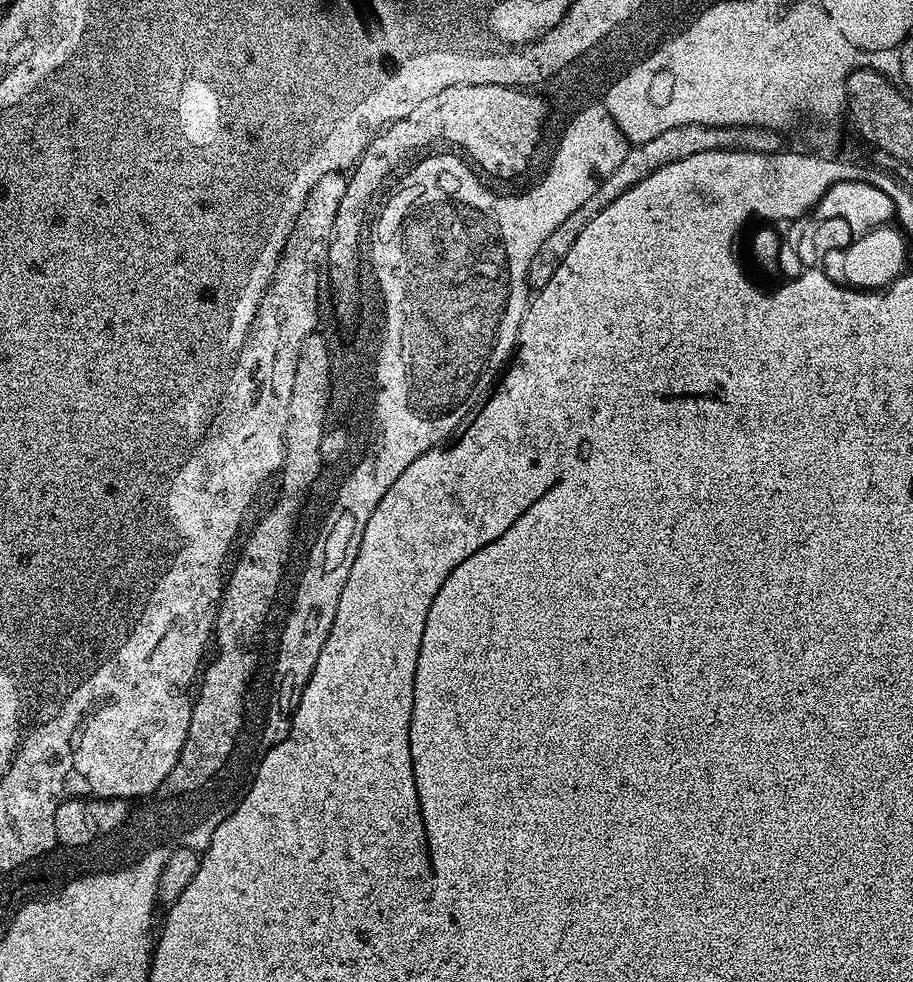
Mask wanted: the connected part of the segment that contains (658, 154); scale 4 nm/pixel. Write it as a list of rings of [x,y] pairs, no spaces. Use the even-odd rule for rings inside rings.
[[[672,124],[670,130],[656,132],[654,138],[650,138],[650,142],[631,145],[626,158],[614,170],[614,174],[610,174],[610,178],[601,180],[598,190],[594,190],[594,194],[590,194],[590,198],[586,198],[586,202],[582,202],[582,206],[578,210],[574,210],[574,214],[570,214],[570,218],[566,218],[565,222],[572,222],[578,228],[578,234],[582,234],[586,222],[593,220],[594,214],[607,212],[610,202],[622,198],[626,194],[626,190],[639,188],[642,178],[646,178],[655,172],[662,172],[666,166],[683,164],[690,158],[706,156],[713,152],[727,152],[729,154],[779,152],[782,148],[780,136],[779,131],[767,128],[727,128],[726,126]],[[690,130],[694,130],[694,136],[692,136],[694,140],[690,140]]]

